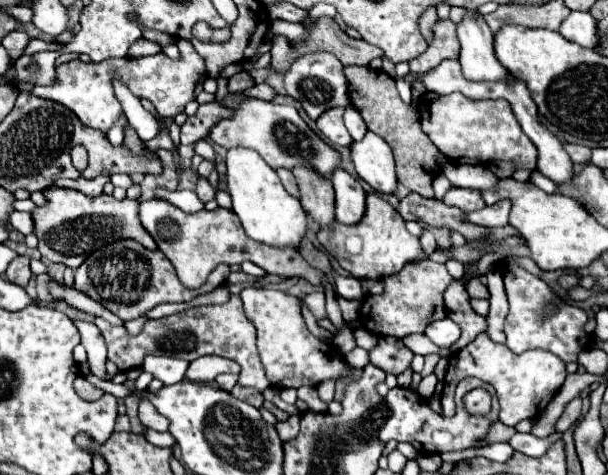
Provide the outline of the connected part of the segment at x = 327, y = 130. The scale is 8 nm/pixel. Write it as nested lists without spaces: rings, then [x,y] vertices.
[[[337,107],[337,109],[329,109],[325,111],[319,119],[317,119],[317,127],[319,131],[335,145],[341,145],[341,147],[349,147],[353,143],[351,135],[347,135],[347,129],[343,125],[343,109]]]

